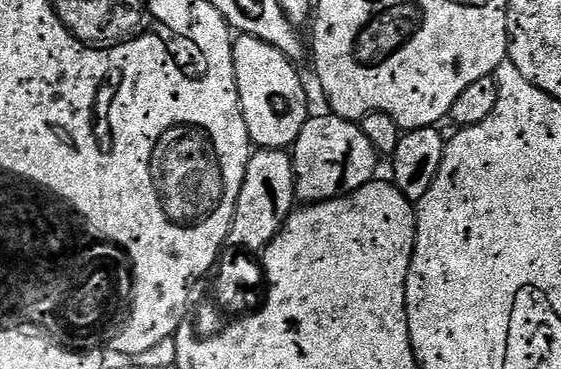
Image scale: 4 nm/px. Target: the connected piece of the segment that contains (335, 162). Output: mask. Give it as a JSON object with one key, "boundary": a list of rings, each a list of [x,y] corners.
{"boundary":[[[333,113],[326,115],[311,114],[307,118],[304,129],[300,129],[300,137],[294,142],[292,158],[294,160],[294,193],[303,204],[313,205],[327,203],[330,199],[340,199],[360,189],[366,183],[375,182],[380,156],[378,151],[364,137],[361,126],[349,119],[341,119]]]}

